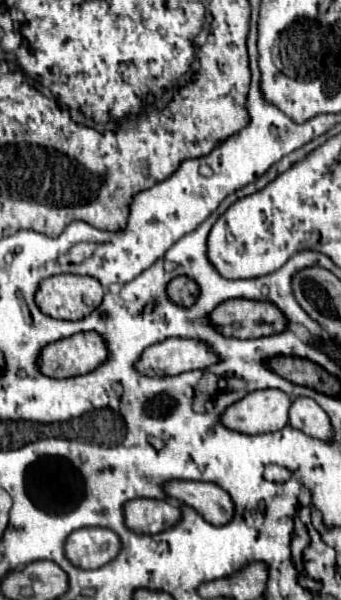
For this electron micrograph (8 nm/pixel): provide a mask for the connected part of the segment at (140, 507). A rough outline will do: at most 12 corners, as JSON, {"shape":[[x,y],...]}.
{"shape":[[132,499],[124,523],[134,533],[160,533],[180,519],[166,499]]}

